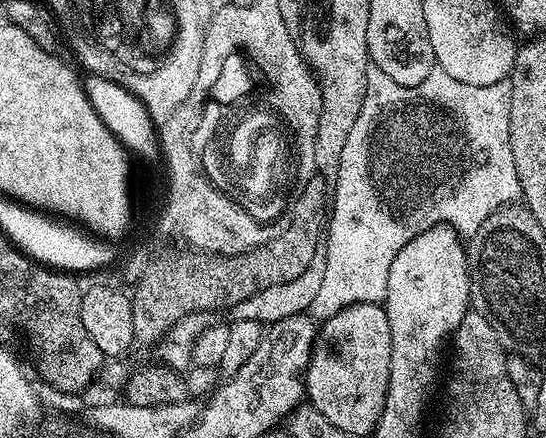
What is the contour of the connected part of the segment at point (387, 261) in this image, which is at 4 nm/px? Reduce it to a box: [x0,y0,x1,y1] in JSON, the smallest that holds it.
[309,64,520,322]

